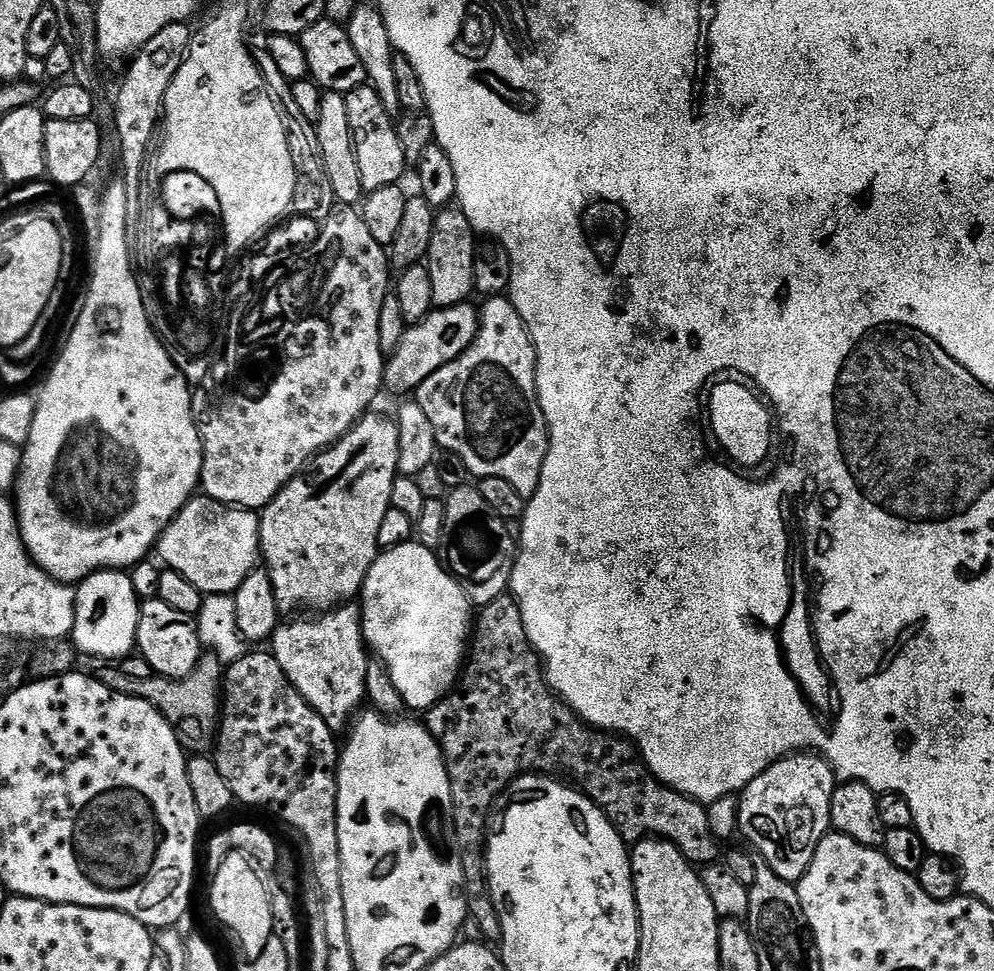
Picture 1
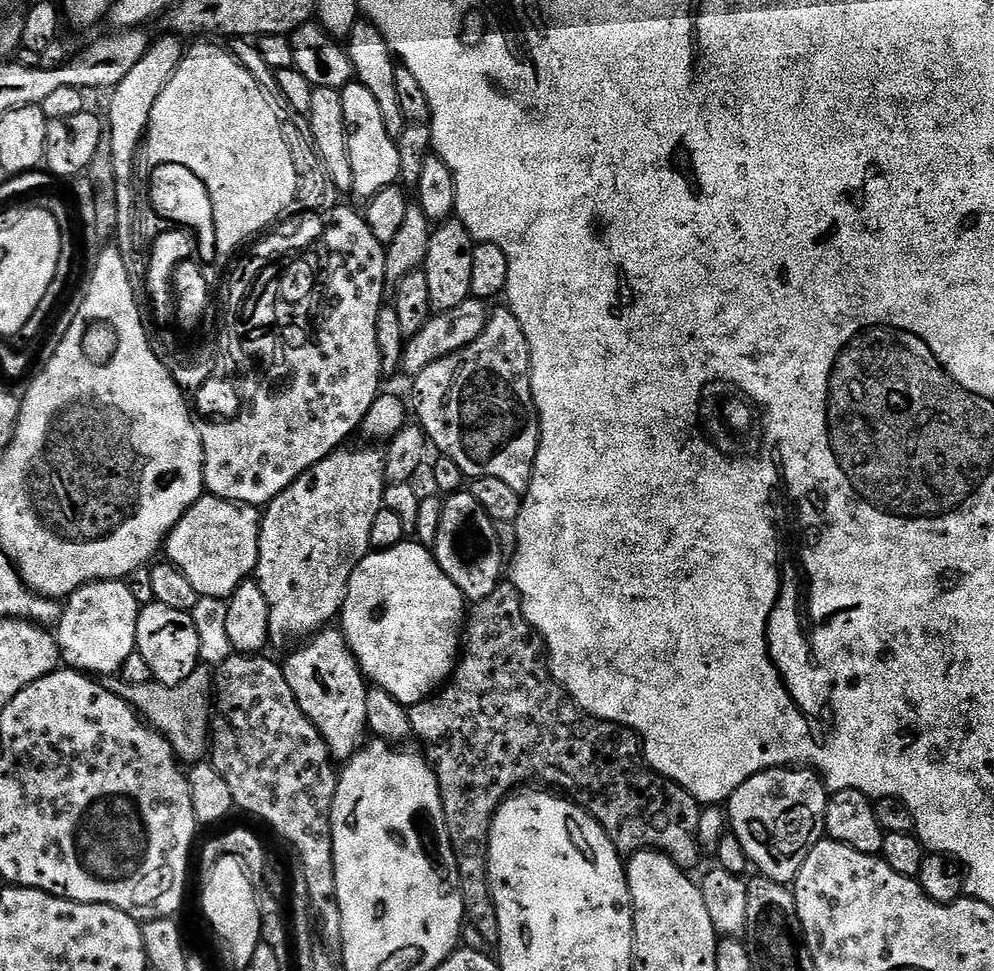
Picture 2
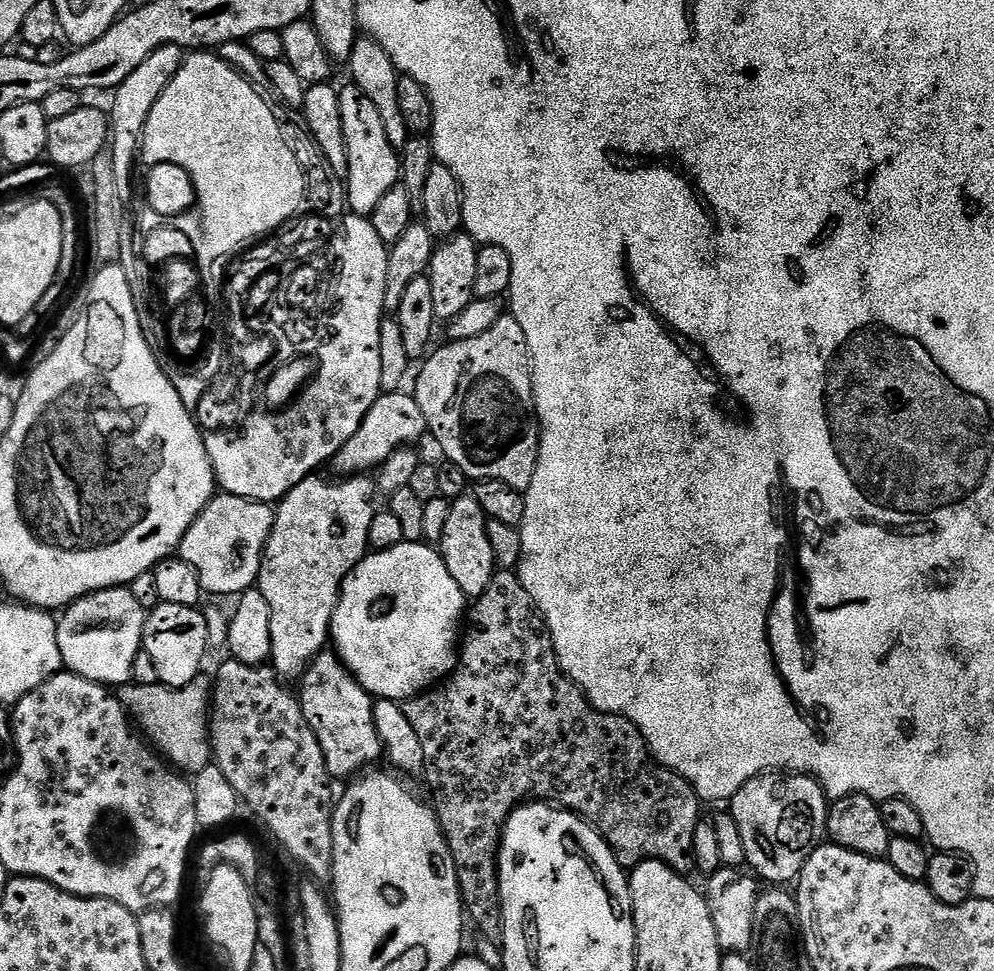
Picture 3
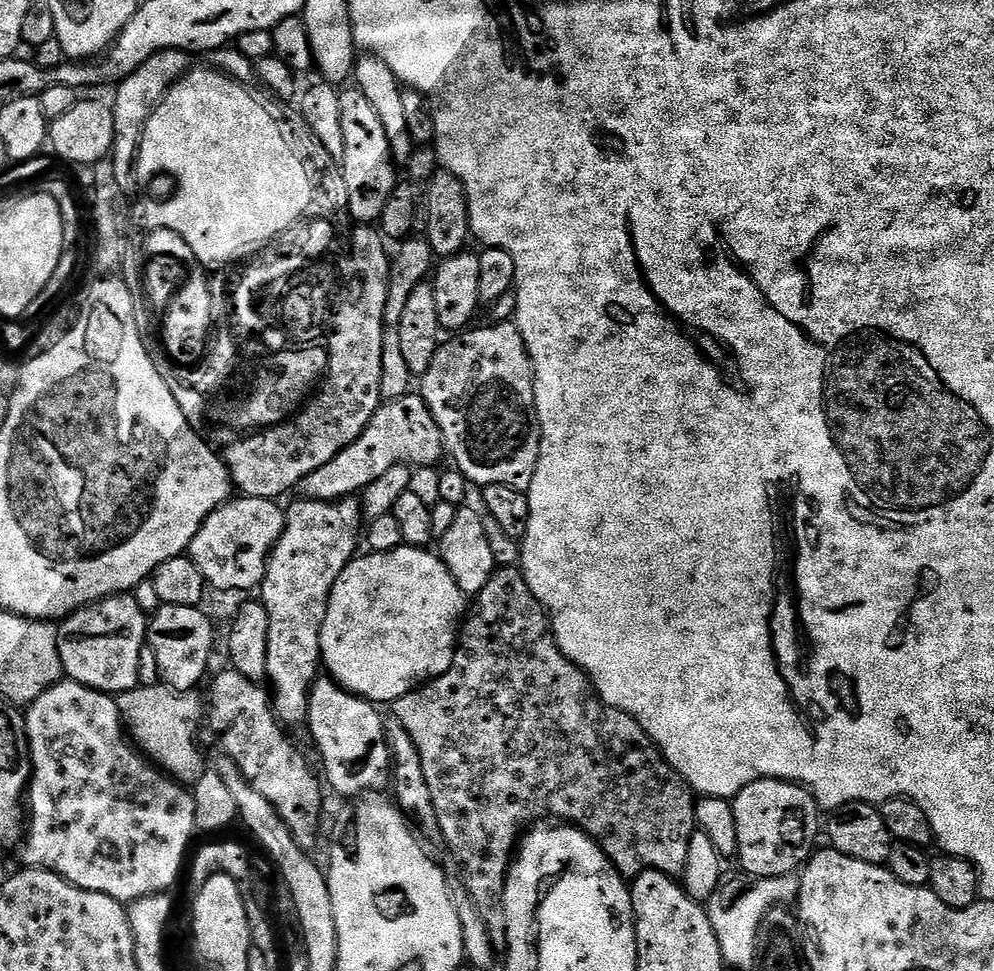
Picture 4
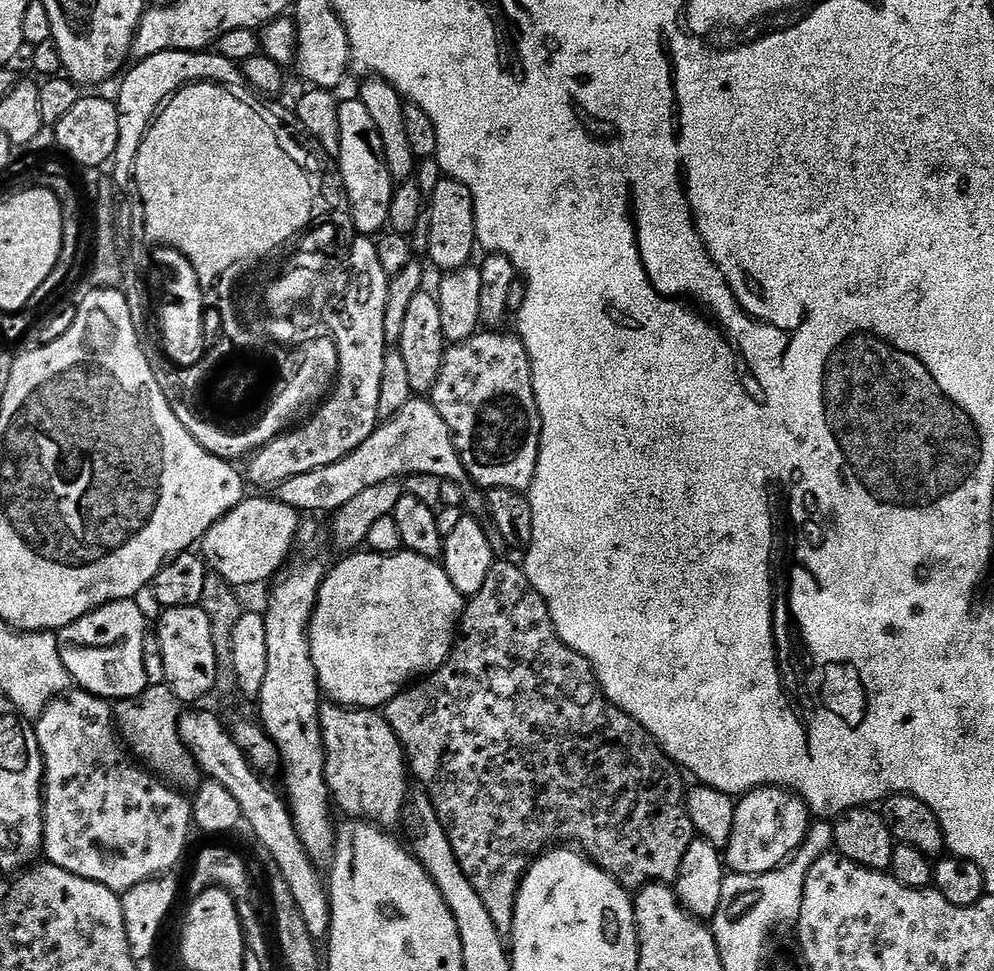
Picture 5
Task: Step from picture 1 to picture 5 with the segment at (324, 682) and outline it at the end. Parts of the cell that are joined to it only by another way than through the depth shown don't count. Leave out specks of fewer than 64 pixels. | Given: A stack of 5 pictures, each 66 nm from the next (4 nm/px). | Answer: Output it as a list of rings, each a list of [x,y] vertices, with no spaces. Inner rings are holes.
[[[324,702],[320,705],[320,729],[322,730],[322,738],[324,739],[324,777],[328,783],[328,790],[331,799],[334,801],[335,807],[345,813],[343,814],[348,818],[355,818],[358,820],[367,820],[373,824],[379,824],[385,830],[392,830],[395,824],[399,825],[404,819],[404,806],[408,803],[410,795],[410,772],[406,767],[406,753],[404,745],[400,742],[400,737],[394,734],[394,730],[386,721],[379,711],[369,710],[366,708],[346,708],[339,704],[331,702]]]

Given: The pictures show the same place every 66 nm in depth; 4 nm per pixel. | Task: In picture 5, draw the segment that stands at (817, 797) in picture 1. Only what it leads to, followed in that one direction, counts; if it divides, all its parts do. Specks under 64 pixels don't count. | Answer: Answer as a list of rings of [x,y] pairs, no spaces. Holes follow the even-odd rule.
[[[765,786],[743,793],[736,800],[734,834],[730,834],[726,849],[727,867],[737,876],[773,872],[799,851],[807,837],[809,825],[808,803],[789,789]]]

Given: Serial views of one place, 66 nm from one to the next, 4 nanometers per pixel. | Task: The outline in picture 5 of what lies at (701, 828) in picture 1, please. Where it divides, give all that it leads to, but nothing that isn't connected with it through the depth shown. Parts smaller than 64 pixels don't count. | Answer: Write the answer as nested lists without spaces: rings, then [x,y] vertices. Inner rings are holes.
[[[493,559],[490,574],[486,574],[482,590],[478,590],[478,594],[474,594],[465,603],[458,632],[447,662],[437,672],[430,673],[395,696],[389,704],[384,705],[382,715],[394,734],[400,737],[411,775],[421,780],[417,781],[428,793],[430,802],[434,802],[439,821],[450,838],[454,856],[462,872],[470,878],[471,886],[481,895],[500,935],[505,938],[511,935],[513,906],[516,905],[517,890],[520,889],[523,875],[532,859],[541,855],[549,846],[563,842],[579,846],[589,860],[593,860],[603,872],[610,874],[626,889],[639,890],[646,884],[675,881],[682,866],[682,858],[686,858],[686,846],[690,846],[694,839],[694,829],[688,813],[686,783],[683,780],[685,777],[639,722],[604,697],[604,691],[600,689],[590,662],[582,658],[582,654],[566,646],[566,642],[562,642],[552,624],[546,602],[538,594],[538,590],[534,590],[534,586],[528,581],[528,575],[517,561],[515,564],[512,560]]]

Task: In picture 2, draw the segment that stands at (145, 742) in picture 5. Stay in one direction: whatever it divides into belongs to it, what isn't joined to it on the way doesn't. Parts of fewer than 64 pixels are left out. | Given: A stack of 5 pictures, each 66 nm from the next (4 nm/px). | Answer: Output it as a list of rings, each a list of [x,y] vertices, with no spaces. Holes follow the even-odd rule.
[[[201,666],[178,686],[155,682],[126,682],[113,674],[103,681],[110,694],[118,694],[131,708],[136,709],[147,723],[161,732],[170,742],[172,753],[185,765],[199,764],[209,755],[214,704],[210,697],[214,692],[214,672]]]

